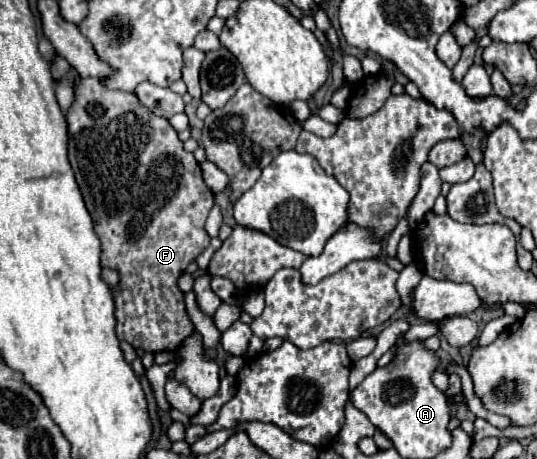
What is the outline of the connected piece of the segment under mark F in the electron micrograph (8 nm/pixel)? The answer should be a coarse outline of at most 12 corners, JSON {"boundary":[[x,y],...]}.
{"boundary":[[79,80],[69,162],[121,274],[117,336],[175,352],[215,198],[167,118]]}

